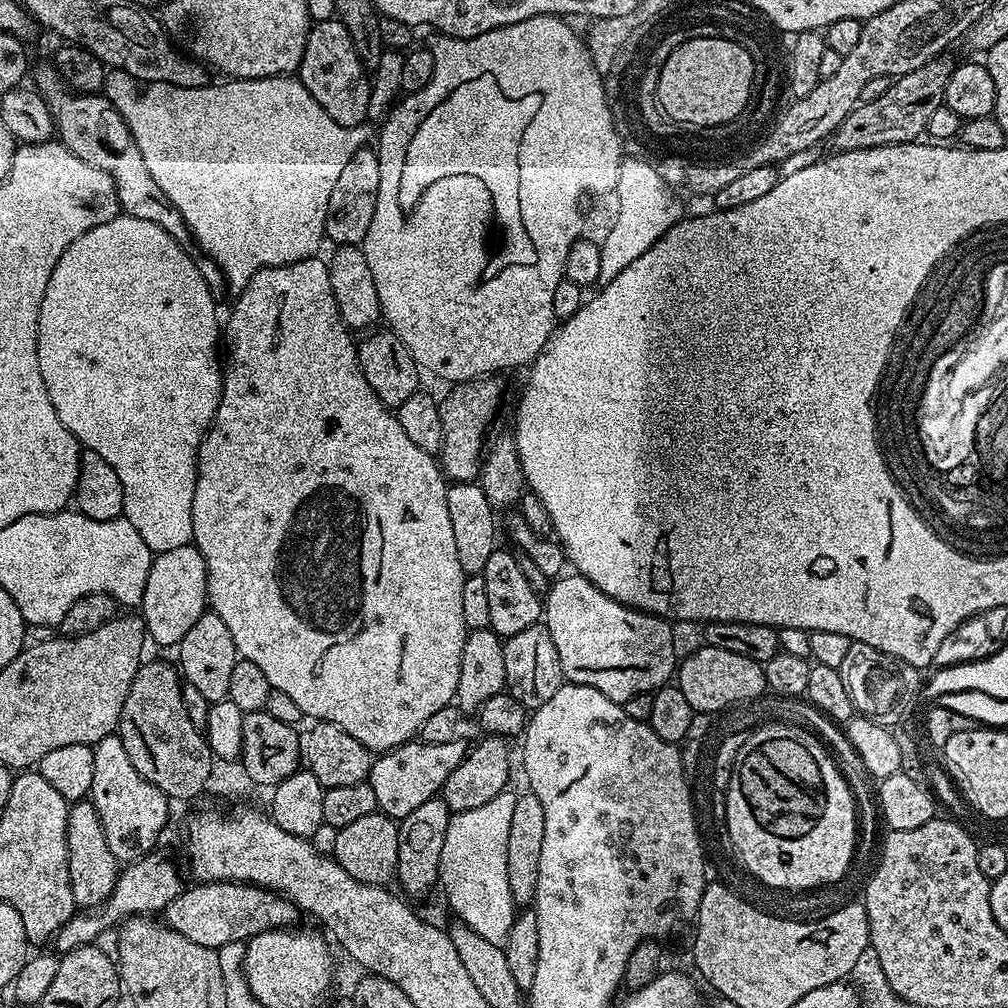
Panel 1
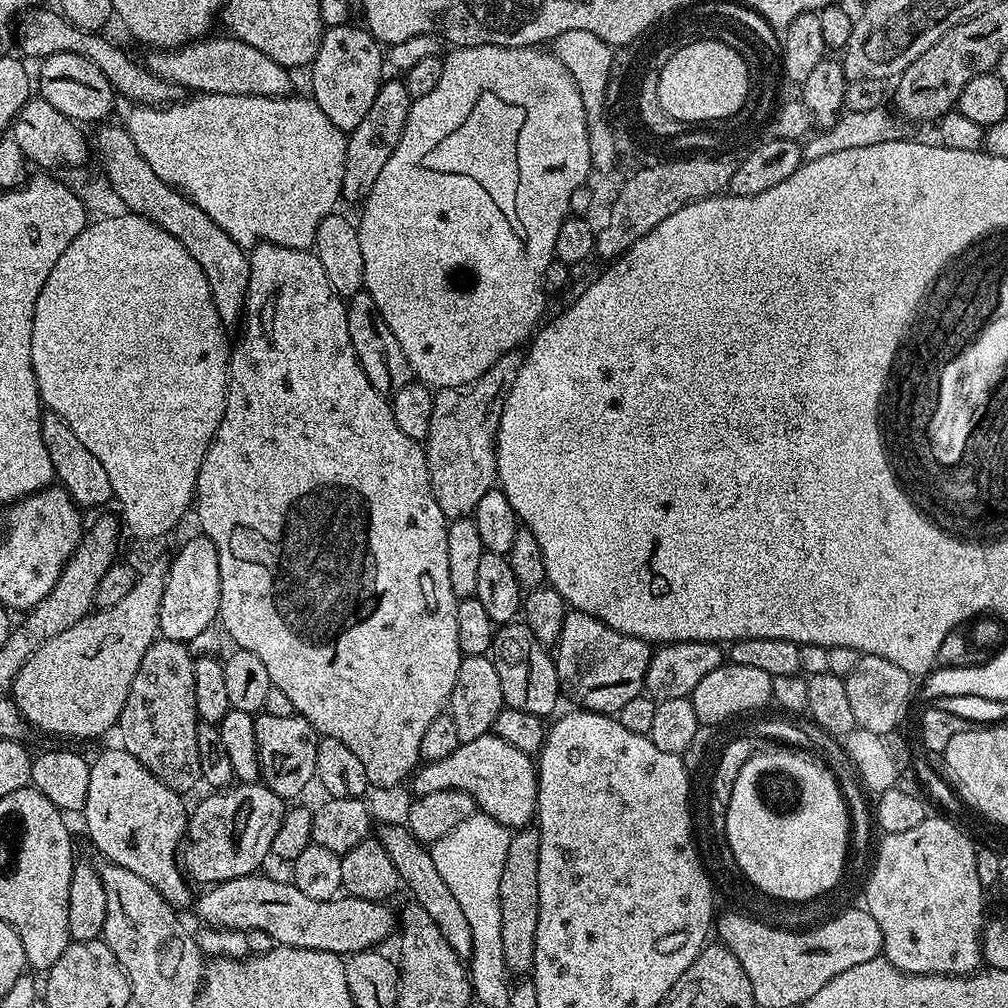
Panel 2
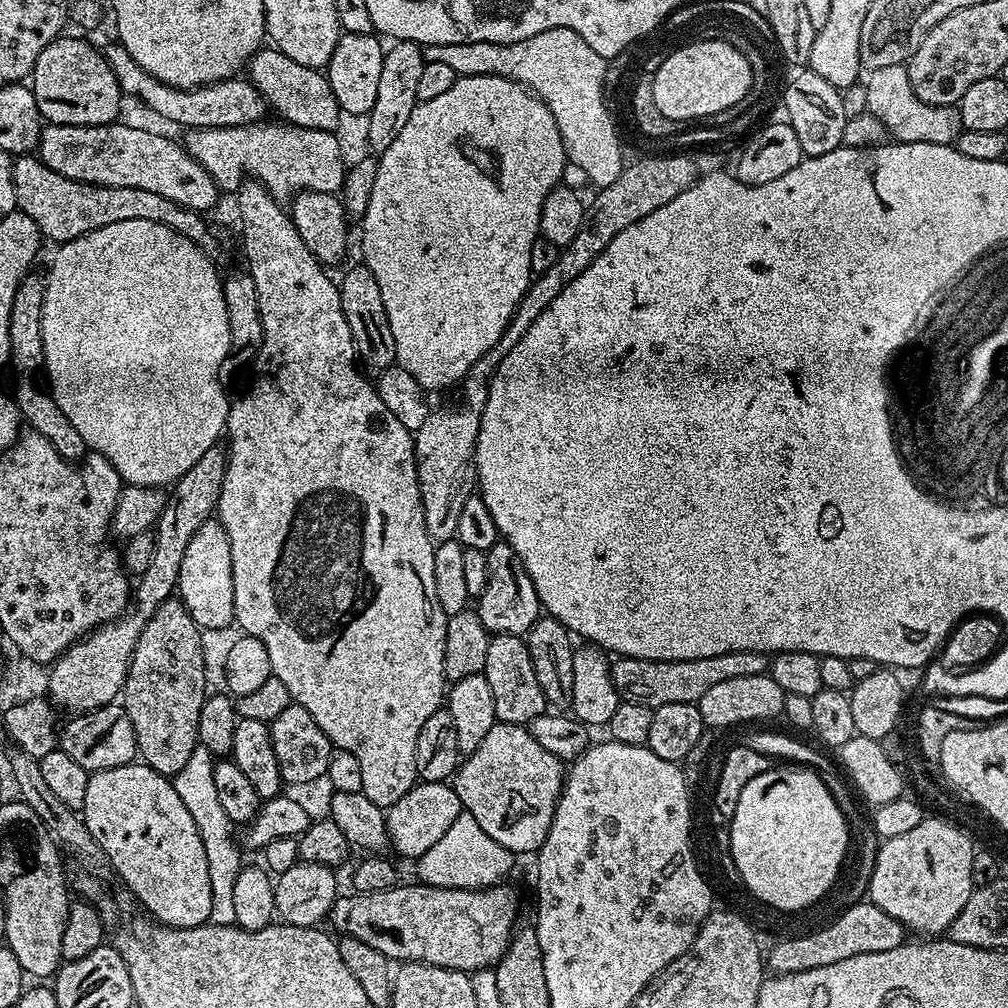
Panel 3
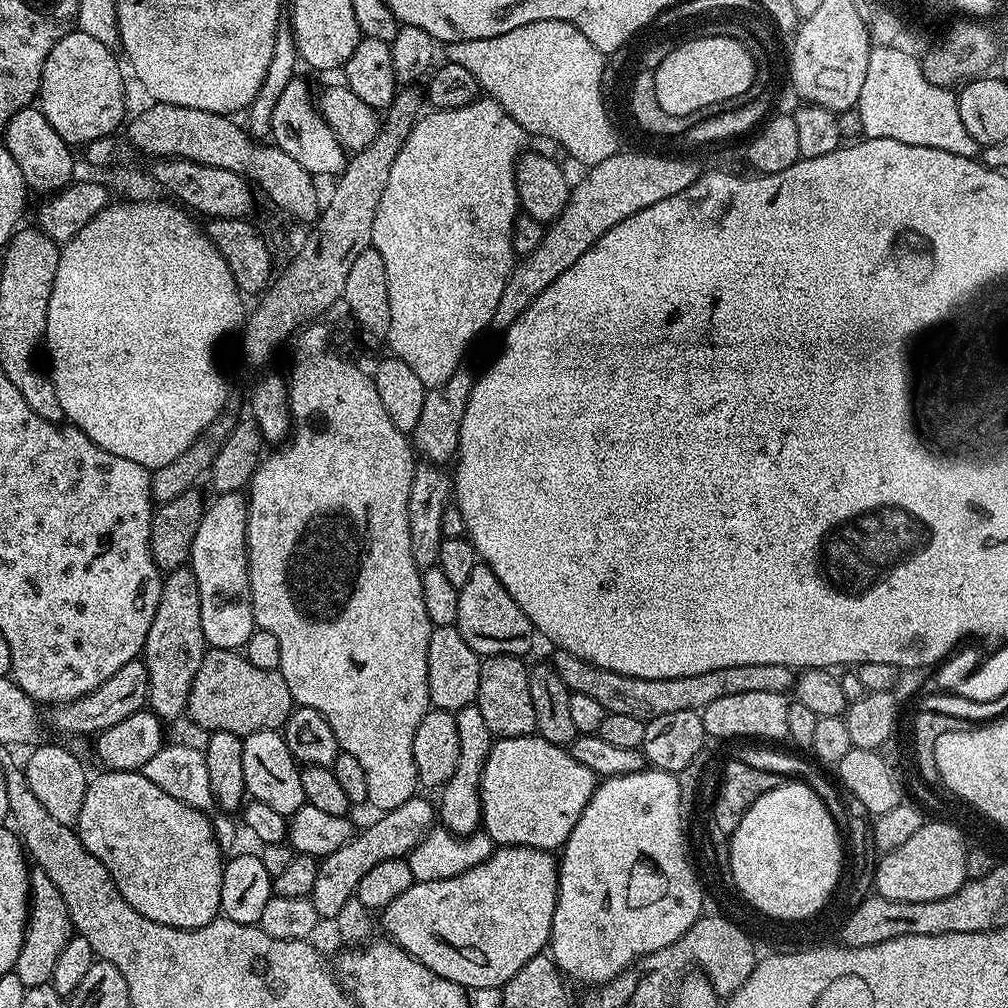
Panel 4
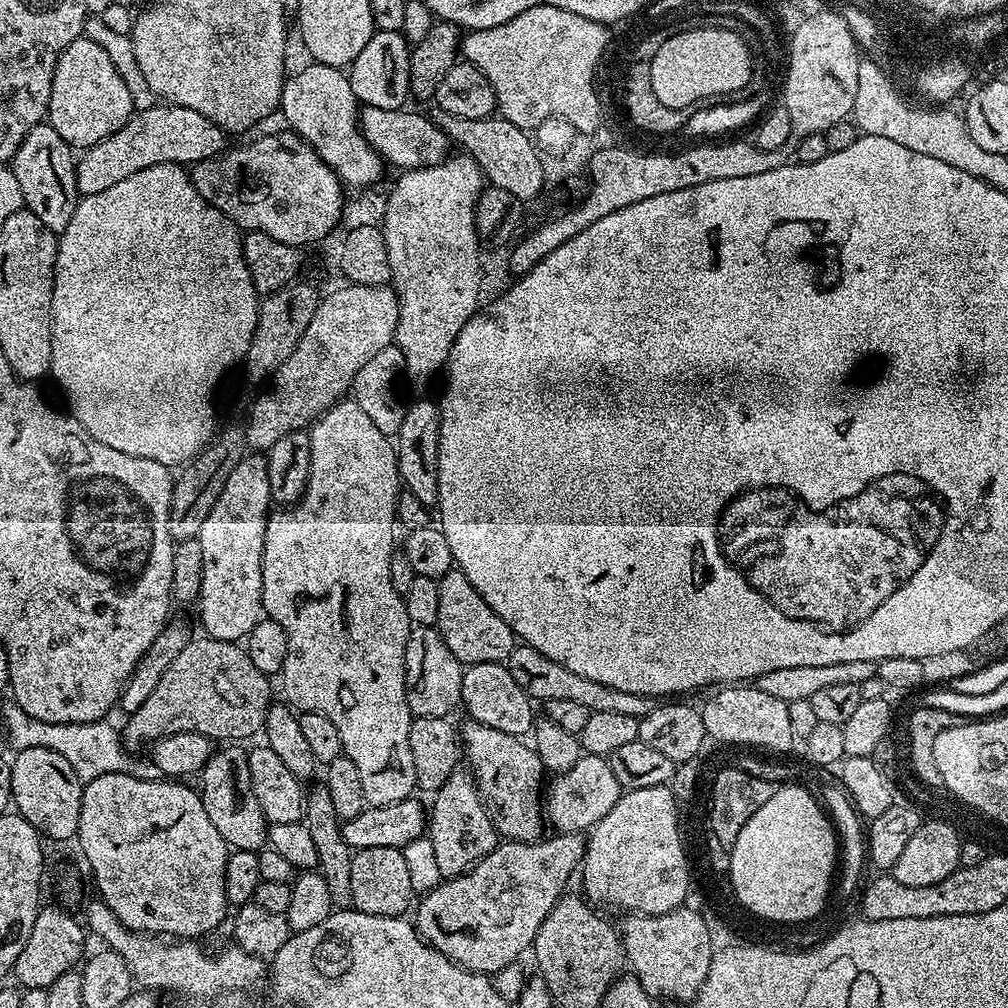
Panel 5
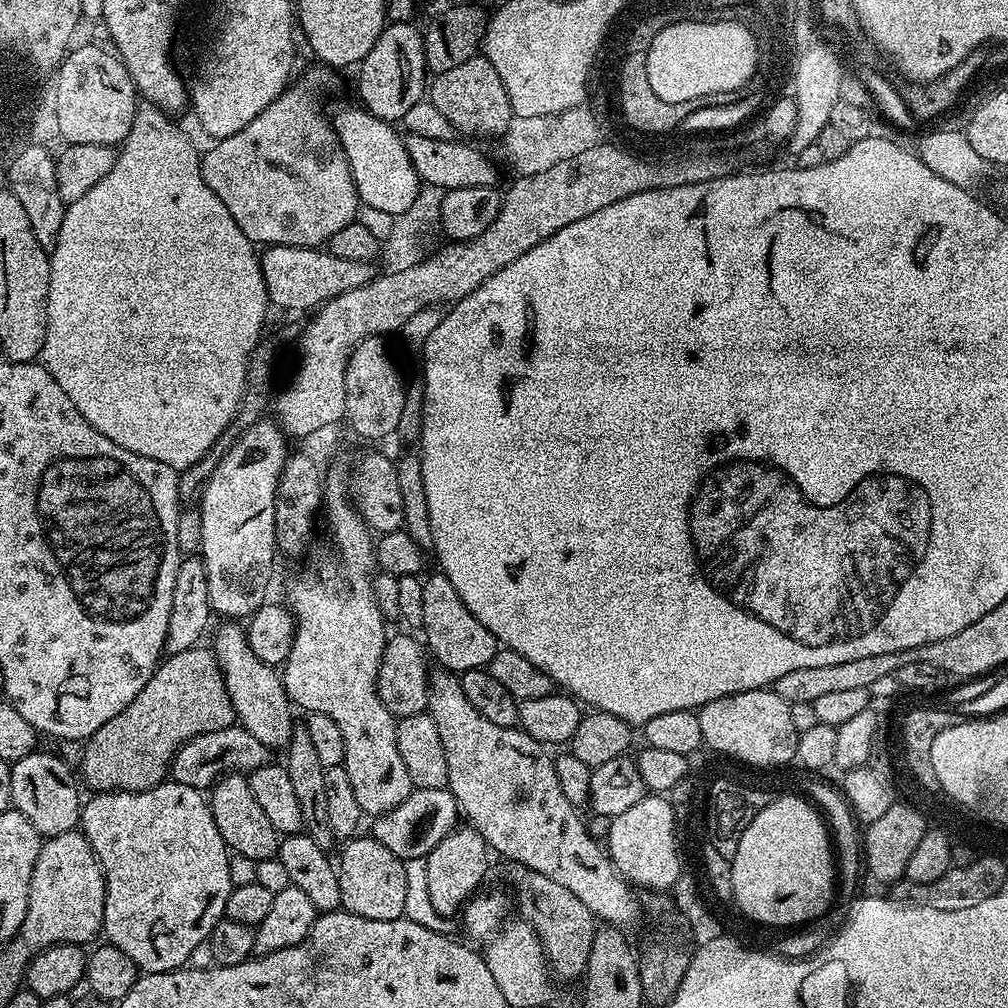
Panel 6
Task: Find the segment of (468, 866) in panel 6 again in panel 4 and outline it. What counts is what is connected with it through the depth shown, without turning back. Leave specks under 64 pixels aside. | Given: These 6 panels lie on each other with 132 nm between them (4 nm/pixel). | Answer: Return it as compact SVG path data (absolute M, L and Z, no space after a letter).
M467 704L454 715L458 722L458 766L454 766L454 774L450 774L443 788L439 789L438 820L456 836L471 836L482 824L480 775L486 766L486 758L492 749L494 737L482 718L482 710L478 710L475 704Z

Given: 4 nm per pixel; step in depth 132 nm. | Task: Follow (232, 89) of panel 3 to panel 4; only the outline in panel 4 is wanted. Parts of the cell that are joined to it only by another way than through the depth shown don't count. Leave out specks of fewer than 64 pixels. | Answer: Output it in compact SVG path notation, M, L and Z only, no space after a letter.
M301 78L292 79L279 95L270 136L276 147L286 150L286 154L290 154L290 158L294 158L294 162L300 163L313 177L335 178L344 170L346 149L338 142L334 130L330 130L330 126L320 117L320 109L314 103L314 92L312 96L307 82Z

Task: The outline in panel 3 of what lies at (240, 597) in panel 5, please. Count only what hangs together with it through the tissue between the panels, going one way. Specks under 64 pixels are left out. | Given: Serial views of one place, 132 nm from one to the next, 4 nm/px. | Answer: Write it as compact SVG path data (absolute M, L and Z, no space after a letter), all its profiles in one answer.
M219 519L202 522L202 526L194 530L194 538L190 538L190 546L186 546L186 554L182 557L178 599L186 606L190 618L194 618L194 622L202 630L224 628L235 621L230 538L220 525Z

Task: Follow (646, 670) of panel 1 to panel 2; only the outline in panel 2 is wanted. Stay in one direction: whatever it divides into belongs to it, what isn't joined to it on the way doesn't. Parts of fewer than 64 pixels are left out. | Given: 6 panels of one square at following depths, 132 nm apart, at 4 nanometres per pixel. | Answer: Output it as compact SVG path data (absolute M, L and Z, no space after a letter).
M569 611L562 622L554 659L561 693L586 712L618 714L630 698L644 692L646 670L654 648L647 640L622 634L585 612Z

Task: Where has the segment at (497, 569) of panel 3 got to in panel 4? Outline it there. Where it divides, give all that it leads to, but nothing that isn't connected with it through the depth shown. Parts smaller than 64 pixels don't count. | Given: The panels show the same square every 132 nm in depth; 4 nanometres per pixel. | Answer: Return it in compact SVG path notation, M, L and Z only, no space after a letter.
M477 562L466 586L462 586L457 594L458 610L454 627L466 638L466 646L474 650L481 658L490 656L527 657L532 643L538 640L536 627L522 614L522 606L510 598L510 594L498 582L498 574L490 570L490 566Z

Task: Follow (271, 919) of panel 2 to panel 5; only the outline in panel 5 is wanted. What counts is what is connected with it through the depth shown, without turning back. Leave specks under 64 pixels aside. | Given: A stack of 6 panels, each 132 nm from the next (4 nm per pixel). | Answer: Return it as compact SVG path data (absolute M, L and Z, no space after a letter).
M579 832L552 834L549 840L497 843L496 849L483 856L470 871L445 879L437 888L419 897L414 908L414 927L420 939L471 972L493 974L510 967L523 952L531 949L542 922L546 922L552 907L565 895L567 888L564 887L572 871L581 867L585 847L585 837Z

